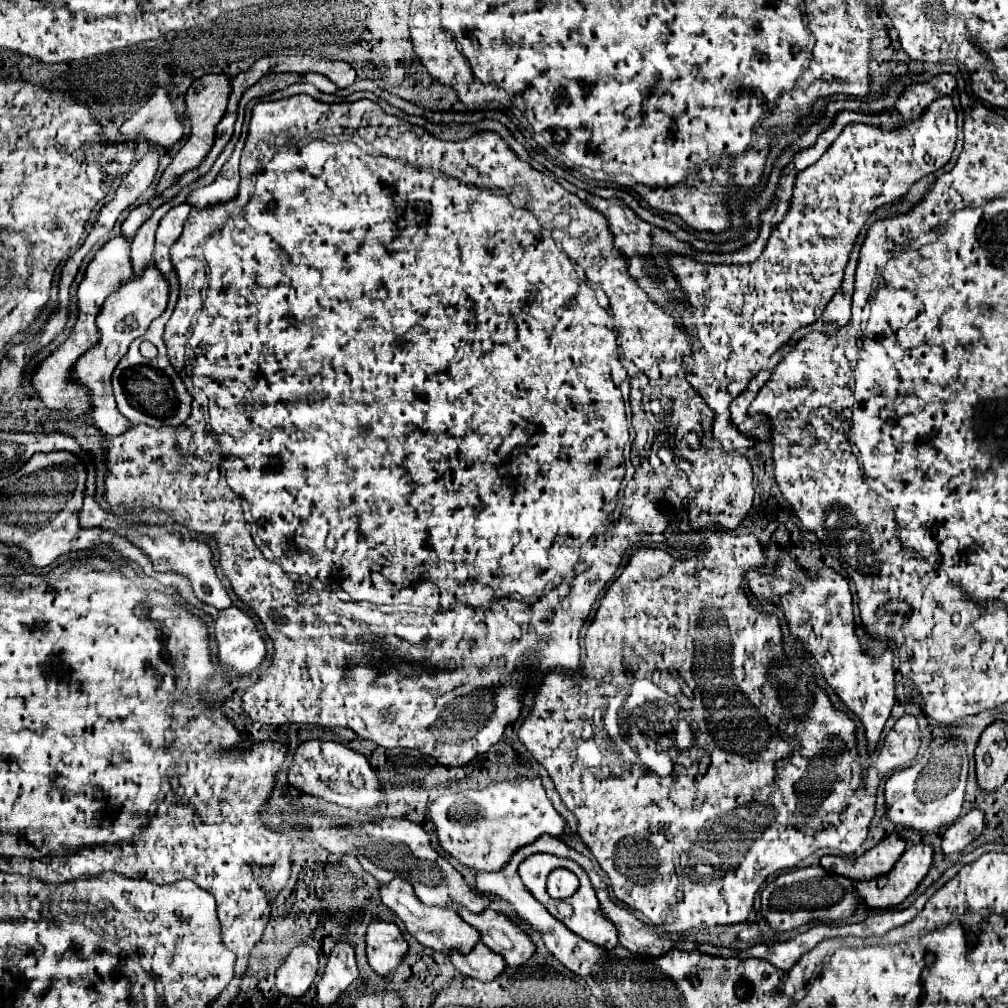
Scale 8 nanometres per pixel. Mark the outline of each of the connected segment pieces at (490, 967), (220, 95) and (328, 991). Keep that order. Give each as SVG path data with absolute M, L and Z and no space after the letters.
M483 943L475 945L465 955L463 953L447 953L447 955L459 973L473 977L473 979L479 979L479 981L493 981L505 969L503 957L493 953Z
M205 75L197 81L193 81L193 85L189 87L189 91L185 93L185 113L191 119L191 133L185 141L185 145L179 149L179 153L175 155L175 159L169 163L169 167L165 169L165 173L161 175L159 183L157 183L157 195L163 193L163 189L169 189L177 177L181 177L183 173L197 169L203 159L207 157L207 153L211 151L213 143L215 143L215 127L221 121L225 109L227 109L227 99L231 93L231 77L229 75Z
M337 941L335 949L327 961L327 967L317 983L317 999L323 1005L331 1005L357 979L359 979L359 969L355 965L353 949L349 945L345 945L343 941Z

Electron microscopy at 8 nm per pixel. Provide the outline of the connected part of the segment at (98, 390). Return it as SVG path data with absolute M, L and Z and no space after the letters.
M151 263L141 277L129 279L127 283L121 285L121 289L115 295L111 295L105 301L101 313L97 315L99 341L93 349L89 349L85 355L81 355L75 361L75 365L69 373L69 381L75 385L81 385L91 395L91 411L85 413L83 417L77 417L79 421L91 423L93 427L97 427L99 431L103 431L107 435L119 435L131 427L131 423L125 417L121 417L121 413L115 407L115 397L111 391L111 375L113 375L117 363L121 361L121 357L127 353L131 341L141 337L149 329L151 321L157 319L165 311L167 299L169 299L167 281Z

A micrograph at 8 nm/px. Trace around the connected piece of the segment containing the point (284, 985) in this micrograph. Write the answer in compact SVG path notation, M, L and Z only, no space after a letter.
M299 945L277 969L275 987L281 995L299 999L311 989L317 977L317 969L319 969L319 953L307 945Z

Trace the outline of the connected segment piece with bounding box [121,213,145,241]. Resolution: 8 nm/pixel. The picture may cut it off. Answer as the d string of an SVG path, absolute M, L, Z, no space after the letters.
M129 213L129 217L123 221L123 225L121 225L121 233L125 233L125 237L129 237L129 241L131 241L131 237L133 237L133 233L139 229L139 225L143 223L145 219L131 219L131 213Z

